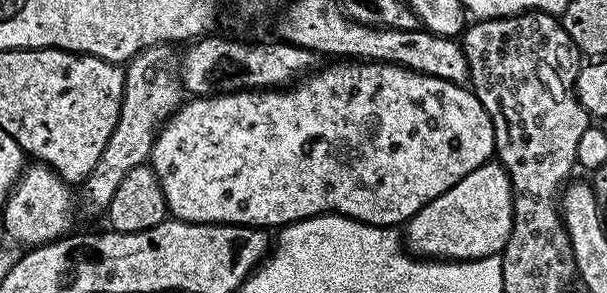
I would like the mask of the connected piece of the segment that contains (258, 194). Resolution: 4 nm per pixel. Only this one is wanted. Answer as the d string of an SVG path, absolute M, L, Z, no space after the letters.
M335 60L332 63L332 66L324 65L318 72L296 81L290 88L234 90L231 94L216 92L210 96L195 96L184 101L183 105L160 125L149 159L149 165L157 172L157 180L161 180L161 192L165 192L168 215L181 222L197 224L220 222L223 226L282 228L318 214L343 214L370 226L395 228L406 224L418 210L425 208L425 204L437 200L441 192L449 192L449 188L453 188L457 180L465 180L469 172L492 161L495 153L493 120L489 120L489 112L485 112L475 91L466 85L441 80L437 76L418 74L406 70L404 66L394 66L388 62Z

